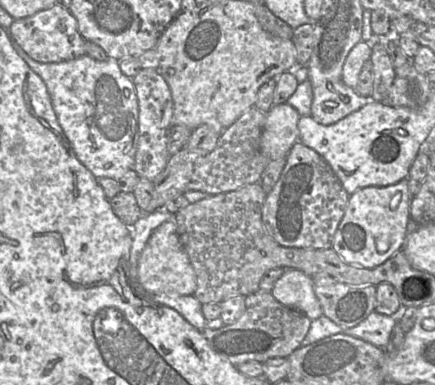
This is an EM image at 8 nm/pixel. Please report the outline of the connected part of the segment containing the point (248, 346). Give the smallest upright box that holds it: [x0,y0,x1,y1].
[202,290,311,366]

